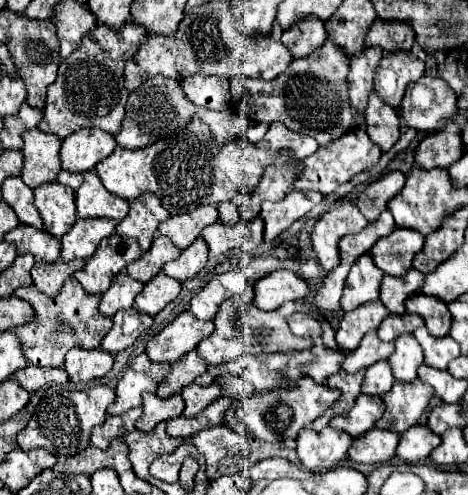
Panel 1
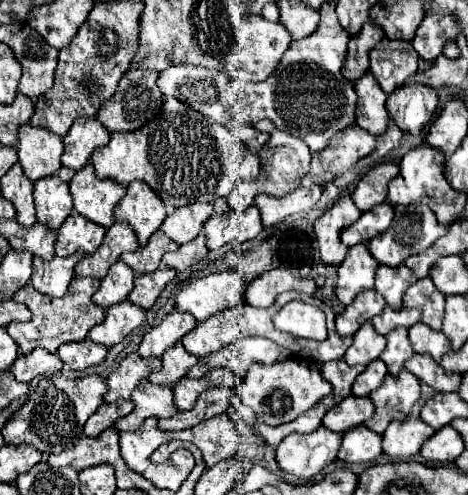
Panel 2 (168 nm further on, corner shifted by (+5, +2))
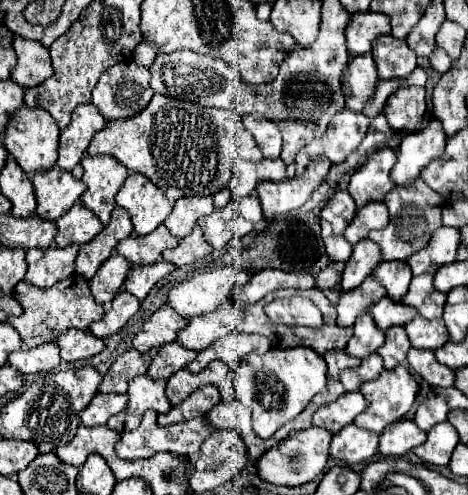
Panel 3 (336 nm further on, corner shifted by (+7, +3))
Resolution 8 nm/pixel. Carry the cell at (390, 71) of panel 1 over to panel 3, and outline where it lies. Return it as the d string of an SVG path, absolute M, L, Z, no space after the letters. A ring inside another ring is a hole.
M391 34L379 36L373 42L371 54L377 64L377 72L379 72L381 80L407 78L417 66L417 56L407 46L407 42L393 38Z

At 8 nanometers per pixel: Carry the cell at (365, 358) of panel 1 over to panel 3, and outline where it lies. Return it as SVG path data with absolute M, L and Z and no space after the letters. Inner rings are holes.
M365 314L357 318L357 324L353 326L353 336L345 348L345 352L353 358L367 358L371 356L385 340L385 334L373 324L373 316Z

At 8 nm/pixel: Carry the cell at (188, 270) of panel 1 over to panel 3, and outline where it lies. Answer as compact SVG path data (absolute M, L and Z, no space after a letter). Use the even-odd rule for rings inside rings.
M195 226L189 236L179 240L177 248L163 252L163 260L171 262L175 266L185 266L185 264L191 264L191 262L195 262L195 260L199 260L211 252L213 252L213 248L205 242L201 228Z

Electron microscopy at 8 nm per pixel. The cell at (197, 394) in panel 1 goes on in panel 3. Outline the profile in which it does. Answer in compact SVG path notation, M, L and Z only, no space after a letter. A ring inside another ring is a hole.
M179 370L175 372L169 380L167 380L167 398L171 402L171 406L181 404L191 392L195 392L199 386L203 384L213 384L213 376L211 370L203 370L199 374L191 374L189 370Z

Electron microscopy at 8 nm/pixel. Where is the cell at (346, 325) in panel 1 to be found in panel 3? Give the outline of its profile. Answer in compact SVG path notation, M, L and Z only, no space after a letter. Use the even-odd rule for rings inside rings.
M369 276L361 286L343 292L337 302L337 324L341 328L351 328L359 314L365 314L371 304L379 302L385 296L385 290L381 290L381 284L375 282L373 276Z

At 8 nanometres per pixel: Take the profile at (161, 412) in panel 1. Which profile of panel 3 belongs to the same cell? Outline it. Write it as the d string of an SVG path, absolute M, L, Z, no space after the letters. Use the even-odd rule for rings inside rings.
M147 374L137 376L129 384L129 404L125 412L119 412L117 416L107 420L107 426L115 432L127 432L137 428L137 424L143 420L143 414L147 410L155 410L159 414L169 412L171 404L165 396L165 380L151 380Z

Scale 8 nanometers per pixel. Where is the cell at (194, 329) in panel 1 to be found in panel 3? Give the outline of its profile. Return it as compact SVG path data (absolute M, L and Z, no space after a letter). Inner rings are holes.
M161 306L141 328L141 332L135 336L133 346L145 354L151 348L159 348L163 344L169 344L177 338L177 332L187 326L187 320L179 316L171 306Z

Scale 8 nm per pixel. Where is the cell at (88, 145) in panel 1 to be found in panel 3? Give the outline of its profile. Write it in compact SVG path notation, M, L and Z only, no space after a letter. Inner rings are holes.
M93 104L77 106L73 110L71 124L61 132L57 166L63 170L73 170L83 160L91 138L103 128L105 118L97 112L97 108L93 108Z

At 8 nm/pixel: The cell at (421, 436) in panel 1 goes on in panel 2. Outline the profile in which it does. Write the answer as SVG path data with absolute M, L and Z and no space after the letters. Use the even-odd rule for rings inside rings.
M405 419L395 421L383 433L383 453L393 459L403 459L417 455L421 445L433 435L435 431L423 423L421 419Z

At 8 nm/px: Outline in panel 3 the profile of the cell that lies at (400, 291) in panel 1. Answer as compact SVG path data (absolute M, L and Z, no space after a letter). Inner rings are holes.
M391 260L391 262L381 262L375 272L375 280L387 290L387 298L399 302L401 296L407 292L409 282L413 278L413 272L407 262L401 260Z

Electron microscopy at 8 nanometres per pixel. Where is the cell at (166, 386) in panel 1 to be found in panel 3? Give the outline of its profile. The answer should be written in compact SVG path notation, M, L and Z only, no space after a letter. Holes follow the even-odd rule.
M171 342L171 344L165 344L159 348L159 354L153 358L147 374L157 380L157 378L171 378L177 370L183 370L189 362L195 360L195 352L189 350L189 348L183 348L181 344L177 342Z

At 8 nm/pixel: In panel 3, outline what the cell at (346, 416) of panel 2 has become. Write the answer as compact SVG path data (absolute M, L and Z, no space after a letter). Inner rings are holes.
M345 392L335 402L325 404L317 410L313 416L313 426L327 428L331 434L337 434L343 426L351 424L357 414L367 410L367 400L361 396L361 392Z

